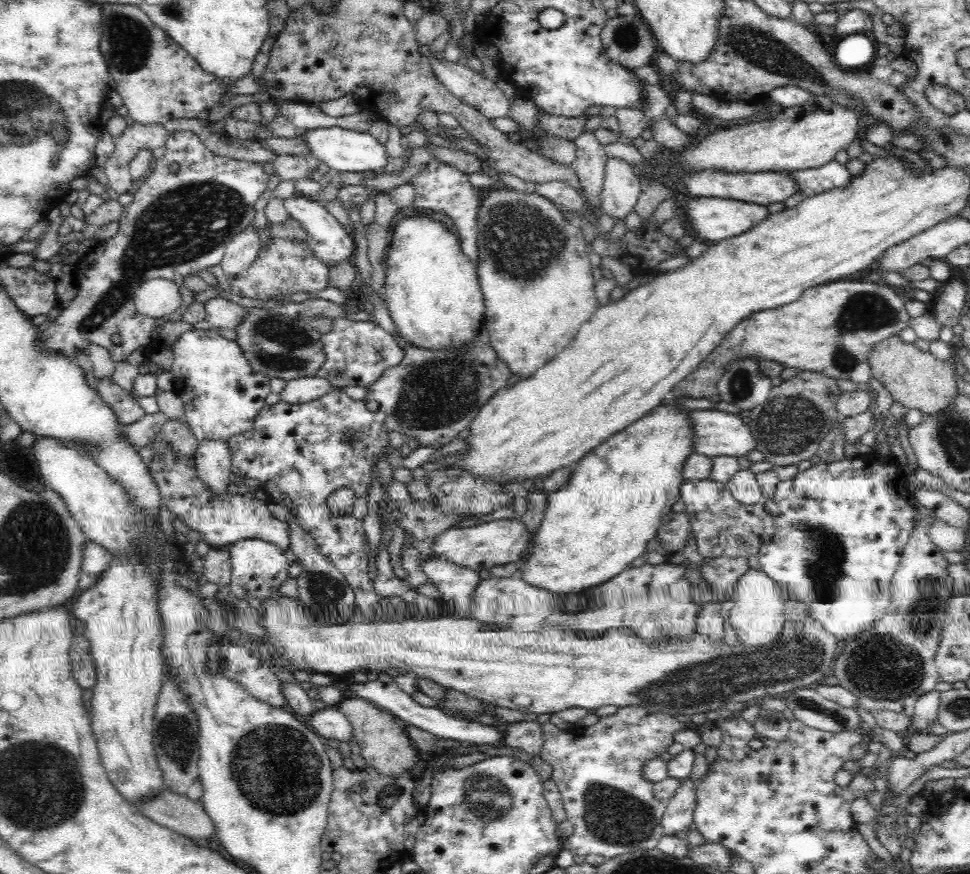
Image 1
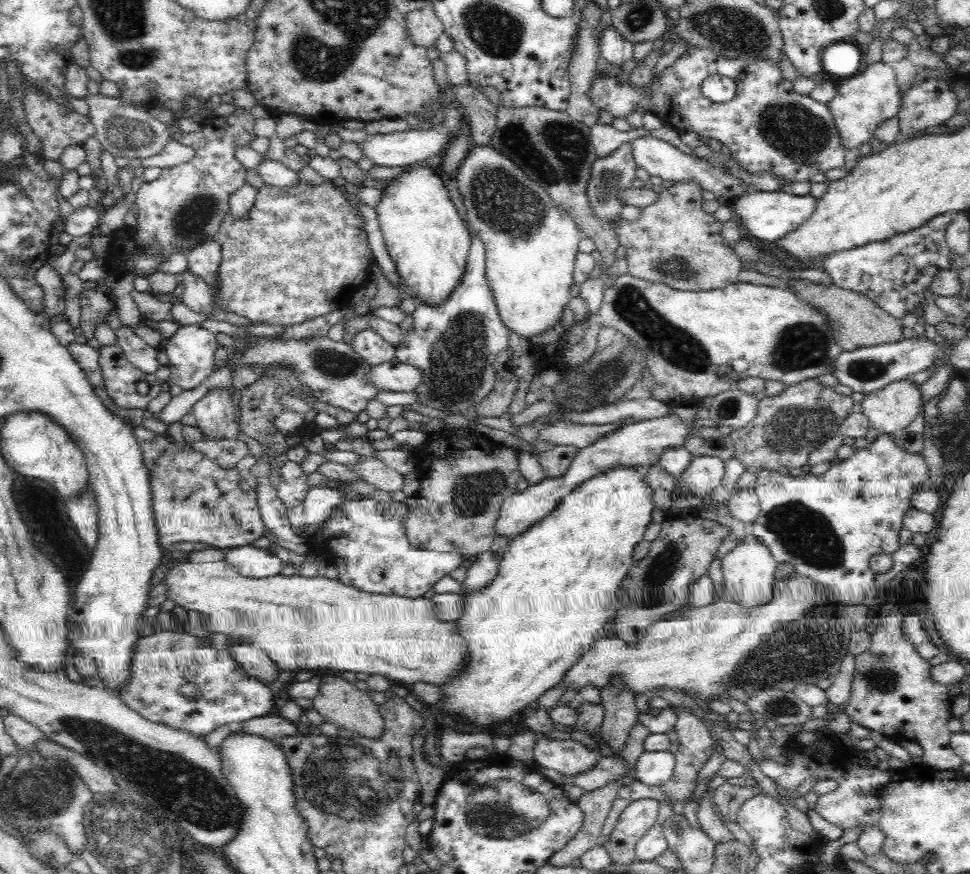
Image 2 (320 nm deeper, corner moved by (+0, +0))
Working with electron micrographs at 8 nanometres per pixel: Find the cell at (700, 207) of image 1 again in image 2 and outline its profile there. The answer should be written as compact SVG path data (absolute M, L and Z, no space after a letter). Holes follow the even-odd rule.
M754 191L740 196L734 204L734 212L740 218L742 226L748 230L752 238L758 238L759 243L772 243L782 240L789 232L794 232L804 224L815 211L818 198L810 193L806 195L792 195L781 191Z

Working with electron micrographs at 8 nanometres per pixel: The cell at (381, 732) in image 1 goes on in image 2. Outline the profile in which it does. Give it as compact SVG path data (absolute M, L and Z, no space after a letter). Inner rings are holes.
M330 673L318 677L320 677L320 688L312 698L312 708L324 717L324 721L366 738L381 738L383 736L384 720L380 715L379 706L374 704L368 695L355 687L354 683L342 679L340 674Z

